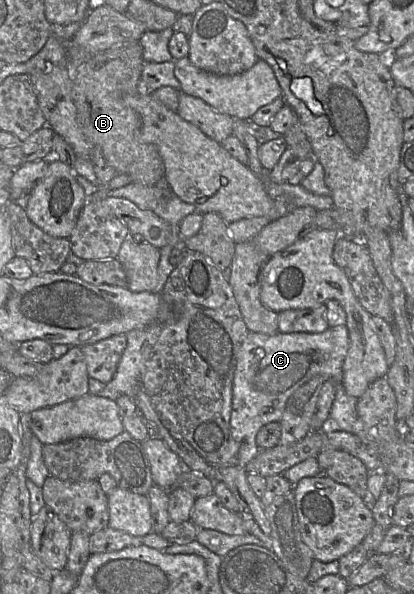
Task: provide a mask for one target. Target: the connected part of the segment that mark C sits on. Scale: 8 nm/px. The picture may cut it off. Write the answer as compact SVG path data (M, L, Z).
M346 325L329 327L322 333L282 333L267 335L257 332L249 332L243 340L235 369L233 379L232 412L230 418L230 435L239 444L237 466L245 469L246 465L259 453L256 444L256 436L259 430L268 423L280 422L285 405L290 396L302 385L315 376L321 376L324 381L331 379L336 384L335 399L330 411L327 429L331 431L342 431L356 435L360 438L362 445L356 454L367 468L369 473L381 471L381 461L378 453L369 448L369 440L363 423L357 415L358 398L347 394L343 385L343 366L350 346L349 331Z

